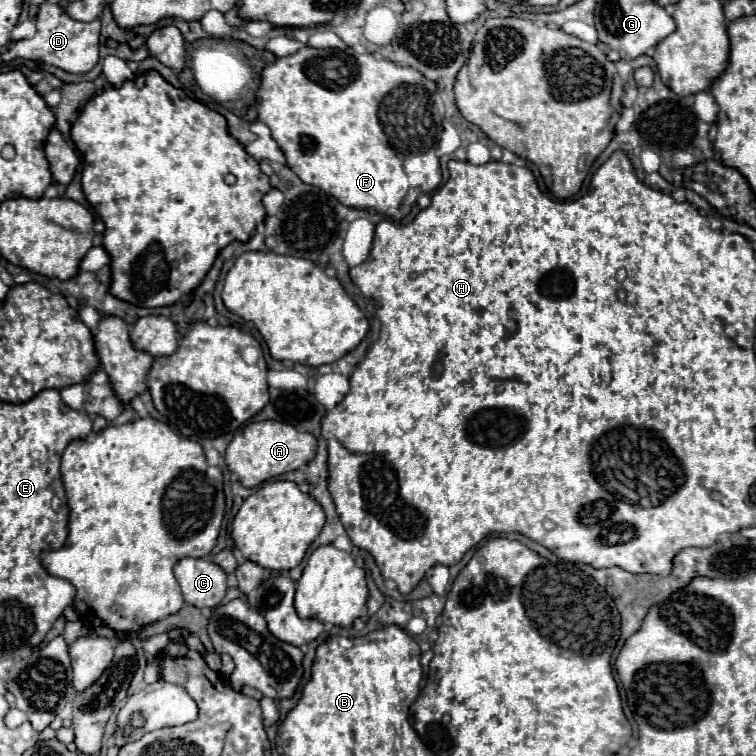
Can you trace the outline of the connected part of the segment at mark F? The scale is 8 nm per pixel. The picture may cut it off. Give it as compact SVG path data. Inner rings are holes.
M302 46L298 52L278 58L276 62L268 64L262 70L262 80L260 80L258 98L256 98L258 100L258 120L270 128L272 138L278 142L280 150L286 156L286 166L294 170L302 182L316 186L322 192L338 198L344 206L358 208L358 210L376 210L392 220L402 220L412 210L412 204L416 202L416 198L420 194L434 192L442 180L440 162L436 156L436 148L438 148L440 134L442 134L442 116L434 114L434 100L432 100L434 90L436 90L434 82L426 80L418 70L410 66L398 66L390 60L378 58L368 52L360 54L360 52L350 52L350 50L316 50L310 46Z

